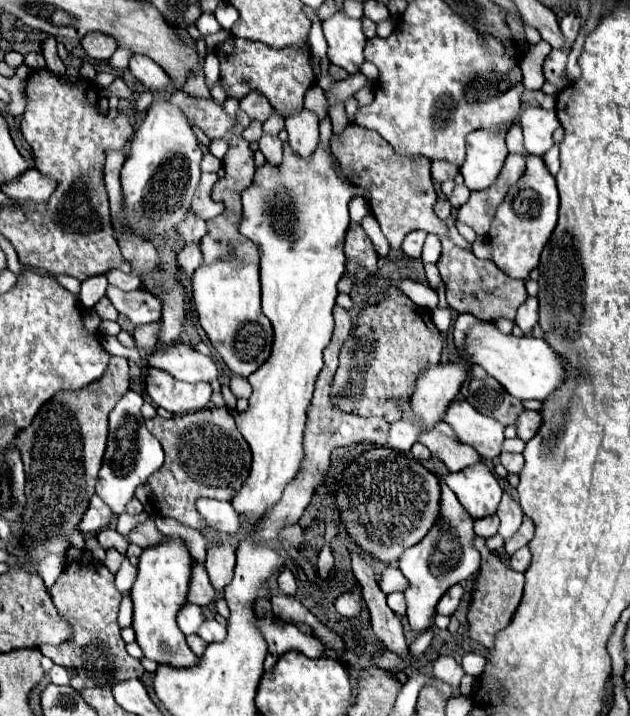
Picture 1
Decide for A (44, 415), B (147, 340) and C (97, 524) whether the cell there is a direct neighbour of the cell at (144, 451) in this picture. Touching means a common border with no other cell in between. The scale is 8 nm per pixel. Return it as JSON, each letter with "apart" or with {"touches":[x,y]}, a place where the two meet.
{"A":{"touches":[107,439]},"B":"apart","C":{"touches":[105,503]}}

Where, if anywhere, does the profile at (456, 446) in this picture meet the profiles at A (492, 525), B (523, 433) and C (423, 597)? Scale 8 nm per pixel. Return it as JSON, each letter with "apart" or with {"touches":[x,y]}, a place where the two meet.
{"A":"apart","B":"apart","C":{"touches":[442,462]}}

